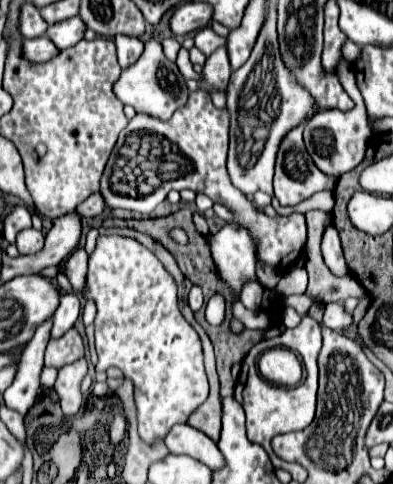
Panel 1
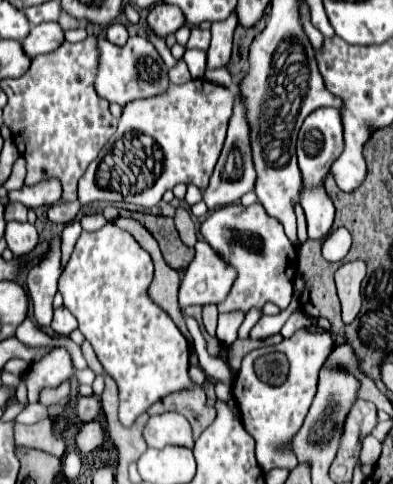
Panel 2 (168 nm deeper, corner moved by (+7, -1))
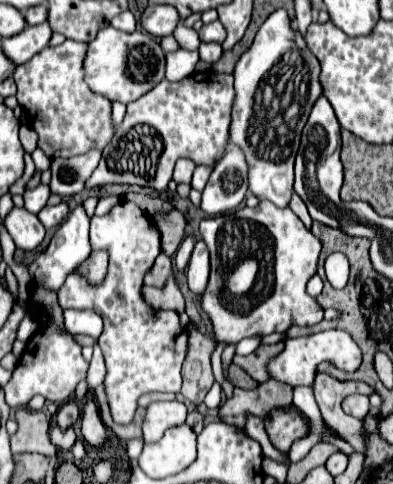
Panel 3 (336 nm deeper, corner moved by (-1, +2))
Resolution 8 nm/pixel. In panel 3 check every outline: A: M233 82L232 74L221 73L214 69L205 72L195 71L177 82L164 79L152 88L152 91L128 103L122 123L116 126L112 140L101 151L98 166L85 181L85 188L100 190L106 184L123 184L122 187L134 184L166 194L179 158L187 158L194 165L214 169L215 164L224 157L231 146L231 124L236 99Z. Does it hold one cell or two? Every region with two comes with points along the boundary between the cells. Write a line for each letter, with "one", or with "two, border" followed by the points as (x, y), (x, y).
A: one

